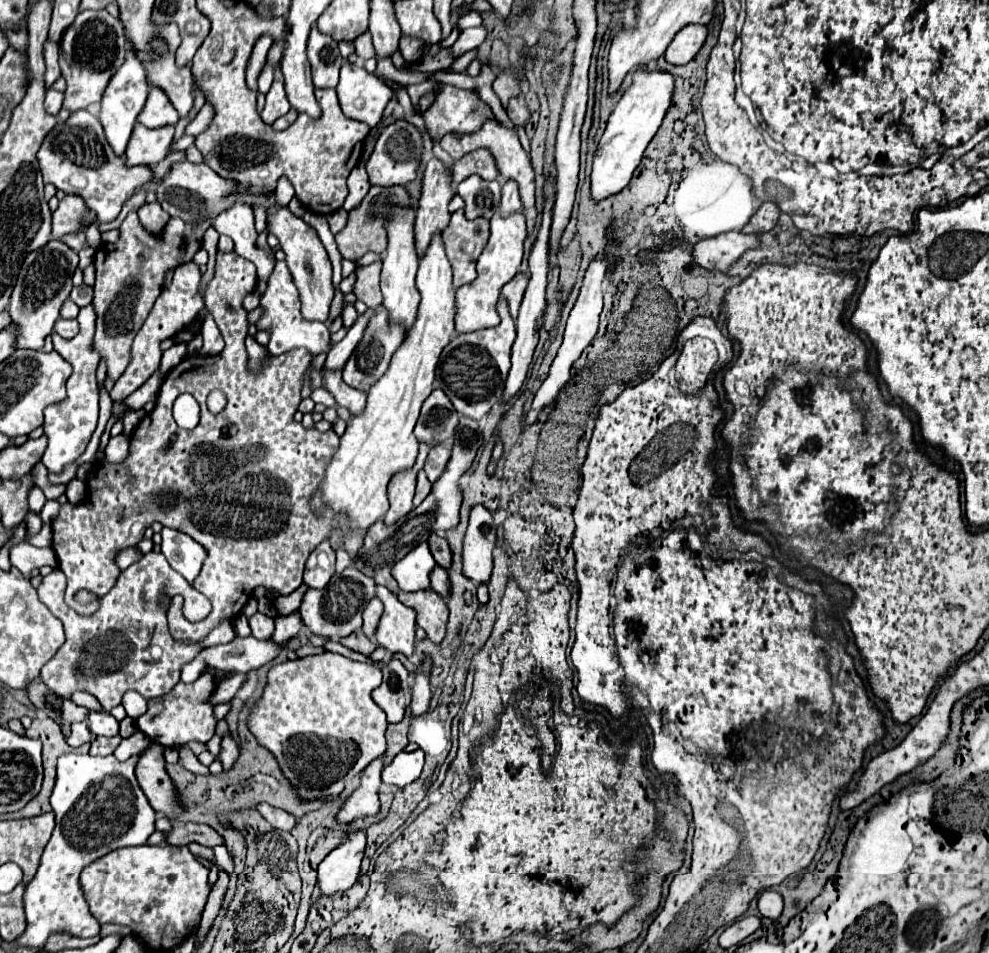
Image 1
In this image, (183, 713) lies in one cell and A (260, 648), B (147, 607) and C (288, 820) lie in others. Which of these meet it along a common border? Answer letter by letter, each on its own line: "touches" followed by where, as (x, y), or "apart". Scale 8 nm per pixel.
A: touches (191, 682)
B: touches (172, 689)
C: apart

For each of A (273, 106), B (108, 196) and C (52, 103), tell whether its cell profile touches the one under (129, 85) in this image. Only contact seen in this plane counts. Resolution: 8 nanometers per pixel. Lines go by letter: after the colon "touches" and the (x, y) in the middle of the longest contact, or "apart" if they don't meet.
A: apart
B: touches (117, 155)
C: apart

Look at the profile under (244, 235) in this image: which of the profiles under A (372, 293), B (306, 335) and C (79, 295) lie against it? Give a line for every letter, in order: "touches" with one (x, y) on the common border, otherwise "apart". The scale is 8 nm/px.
A: apart
B: touches (272, 271)
C: apart

